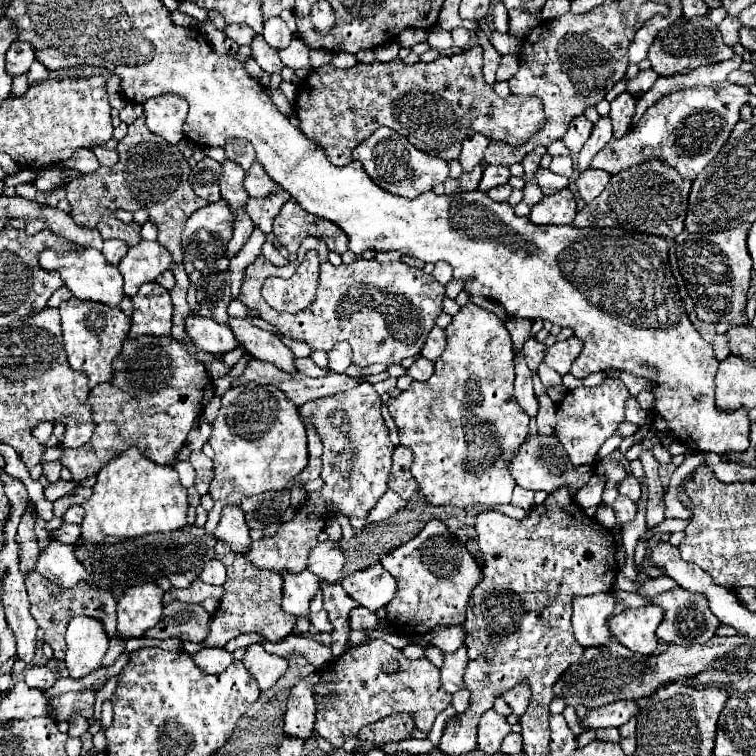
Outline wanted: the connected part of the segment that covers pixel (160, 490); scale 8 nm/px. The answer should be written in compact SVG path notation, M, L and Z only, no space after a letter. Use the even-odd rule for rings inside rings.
M131 446L97 472L93 494L83 504L85 518L81 524L81 538L99 542L105 536L139 538L155 532L173 532L187 524L187 508L187 490L181 486L177 472L153 464L139 448Z

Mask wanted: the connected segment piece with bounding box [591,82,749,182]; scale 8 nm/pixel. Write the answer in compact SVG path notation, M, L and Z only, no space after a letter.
M721 82L709 88L689 88L663 96L653 108L645 112L637 128L629 130L623 138L615 138L591 162L591 168L617 174L631 166L639 166L651 158L659 158L679 172L683 180L695 180L703 168L715 158L727 142L733 126L739 122L739 110L747 104L749 88Z

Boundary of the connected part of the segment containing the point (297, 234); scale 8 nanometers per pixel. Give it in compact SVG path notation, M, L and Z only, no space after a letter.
M293 198L283 204L273 224L273 234L289 252L297 252L299 242L305 236L321 236L327 242L329 250L335 250L339 254L347 252L345 232L341 232L341 228L335 224L329 224L329 220L321 220L319 216L305 212Z

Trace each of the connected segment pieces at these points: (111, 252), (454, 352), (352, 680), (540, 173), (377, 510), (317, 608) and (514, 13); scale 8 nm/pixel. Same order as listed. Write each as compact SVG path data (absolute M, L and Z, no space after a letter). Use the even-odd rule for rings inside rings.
M113 238L113 240L105 240L105 246L103 246L101 252L103 252L103 256L105 256L107 262L111 262L111 264L117 266L121 262L121 258L127 254L127 250L129 250L129 246L125 242Z
M465 304L445 328L447 348L435 360L435 372L425 382L413 382L399 398L389 398L389 412L399 430L403 446L411 448L411 474L419 482L429 504L451 504L465 508L469 504L493 506L509 504L515 480L507 470L507 460L527 438L529 416L513 396L513 344L505 324L475 304Z
M371 640L361 646L349 648L337 662L321 668L321 680L315 688L317 700L317 720L315 732L325 738L333 748L341 748L347 738L355 736L363 726L383 720L391 714L409 714L415 720L417 730L431 732L435 716L451 704L451 694L445 694L439 682L439 668L435 668L427 658L407 660L401 650L389 646L385 640ZM389 660L399 662L397 672L385 672L383 664ZM327 692L339 694L335 702L321 706L321 698Z
M537 168L537 172L533 174L533 182L543 190L543 194L555 194L557 190L561 190L569 184L569 178L553 174L547 168Z
M387 489L383 496L377 500L377 504L371 508L371 512L367 514L365 520L369 520L369 524L371 524L371 522L381 522L381 520L389 518L395 510L403 508L405 504L407 504L407 502L403 502L393 490Z
M321 592L315 594L315 598L311 600L311 624L315 626L315 630L319 632L331 632L331 620L327 620L327 612L323 608L321 602Z
M509 10L509 20L511 20L511 28L509 28L509 34L517 36L517 38L525 38L531 28L535 28L539 24L539 18L523 12L523 10Z

